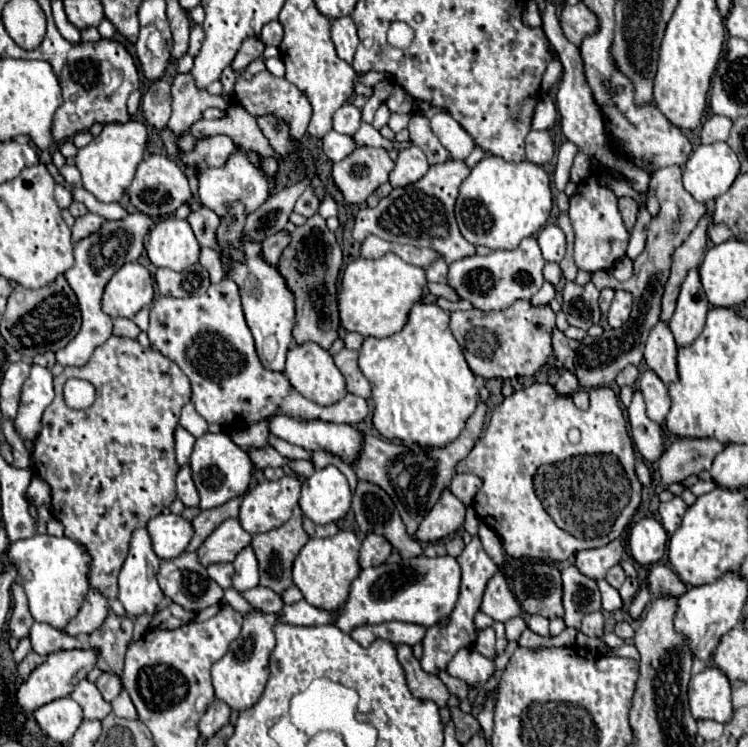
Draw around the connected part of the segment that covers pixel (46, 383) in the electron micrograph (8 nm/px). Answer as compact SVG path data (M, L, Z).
M32 364L30 376L24 384L22 398L20 398L20 410L14 420L14 426L18 434L24 440L34 440L40 432L40 420L42 412L54 398L54 388L52 388L52 374L48 368L42 368L38 364Z

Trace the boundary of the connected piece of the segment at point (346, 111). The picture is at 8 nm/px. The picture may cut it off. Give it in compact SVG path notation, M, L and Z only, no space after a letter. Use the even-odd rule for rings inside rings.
M346 102L338 112L334 114L334 130L342 134L354 134L362 124L362 112L354 104Z

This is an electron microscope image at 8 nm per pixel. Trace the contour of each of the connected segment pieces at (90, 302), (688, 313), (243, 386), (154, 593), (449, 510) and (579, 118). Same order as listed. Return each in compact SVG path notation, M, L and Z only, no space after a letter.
M136 212L136 214L128 214L128 218L120 220L120 222L108 220L98 232L76 242L76 246L74 246L76 262L64 276L66 276L70 288L74 290L74 294L78 298L78 306L80 306L80 312L82 312L82 328L68 346L64 346L62 350L56 352L58 364L62 364L62 366L84 366L90 360L92 352L112 336L112 318L102 312L102 294L104 294L106 282L126 262L138 260L138 256L144 250L144 236L150 232L152 226L154 226L154 220Z
M690 270L682 284L676 310L668 324L678 348L690 346L698 338L704 328L708 308L710 304L706 302L706 294L702 294L698 270Z
M224 278L218 284L212 284L202 296L190 296L190 298L174 298L174 296L160 296L150 310L150 328L148 338L152 342L152 350L162 352L166 358L176 362L180 370L188 376L192 384L192 404L196 406L196 412L208 422L210 432L224 432L230 434L232 430L256 424L264 418L276 416L276 414L290 414L302 420L326 420L326 422L346 422L356 424L364 422L368 416L368 404L364 398L346 394L344 400L332 406L318 406L310 400L306 400L302 394L298 394L290 382L286 382L286 376L282 372L270 372L266 370L256 354L254 338L250 334L250 328L246 326L242 304L240 304L240 292L238 284L230 278Z
M138 528L132 532L130 540L130 552L124 560L124 566L118 576L118 600L126 608L130 616L140 616L140 614L154 614L156 612L156 602L162 602L164 594L156 582L156 572L158 572L160 558L152 550L150 534L146 528Z
M444 490L436 506L420 522L416 530L416 540L436 542L454 534L464 524L464 514L466 514L466 506L450 490Z
M552 2L546 4L546 14L544 14L544 22L542 22L542 28L550 40L550 44L554 46L562 66L564 66L564 72L562 72L562 78L558 82L558 92L556 92L556 108L560 112L560 126L562 126L562 132L564 136L578 146L580 152L584 152L586 156L592 158L592 162L596 166L608 166L608 170L626 180L626 184L636 190L636 192L644 192L650 184L650 176L640 170L638 166L634 166L634 162L626 162L626 158L622 158L620 154L614 154L614 150L610 150L610 142L606 142L606 134L604 134L604 118L602 118L602 112L592 96L592 90L586 82L586 76L584 76L584 64L582 64L582 56L580 56L580 48L574 46L572 42L566 40L566 36L562 34L560 30L560 24L556 20L556 6Z

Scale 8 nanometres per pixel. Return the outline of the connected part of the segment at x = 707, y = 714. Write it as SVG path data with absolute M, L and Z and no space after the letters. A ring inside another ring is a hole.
M706 666L688 684L688 704L696 720L716 720L726 724L732 718L730 682L716 666Z

